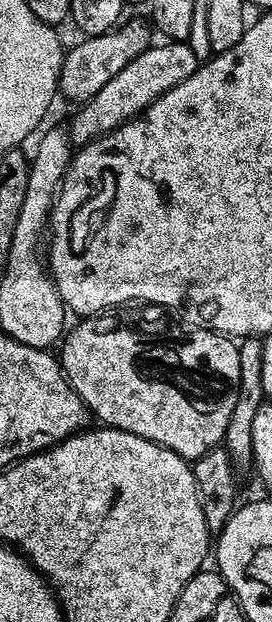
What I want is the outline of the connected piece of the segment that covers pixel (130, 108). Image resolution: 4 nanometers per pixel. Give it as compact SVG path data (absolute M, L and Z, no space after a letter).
M160 41L161 44L152 44L147 50L137 55L131 63L127 63L96 95L92 96L87 102L78 107L79 110L71 118L71 126L66 127L68 139L72 147L88 146L94 138L101 138L111 130L116 130L118 126L124 126L130 118L137 118L140 114L147 111L154 102L165 92L177 88L189 76L193 76L199 69L201 62L193 54L193 50L186 41Z

